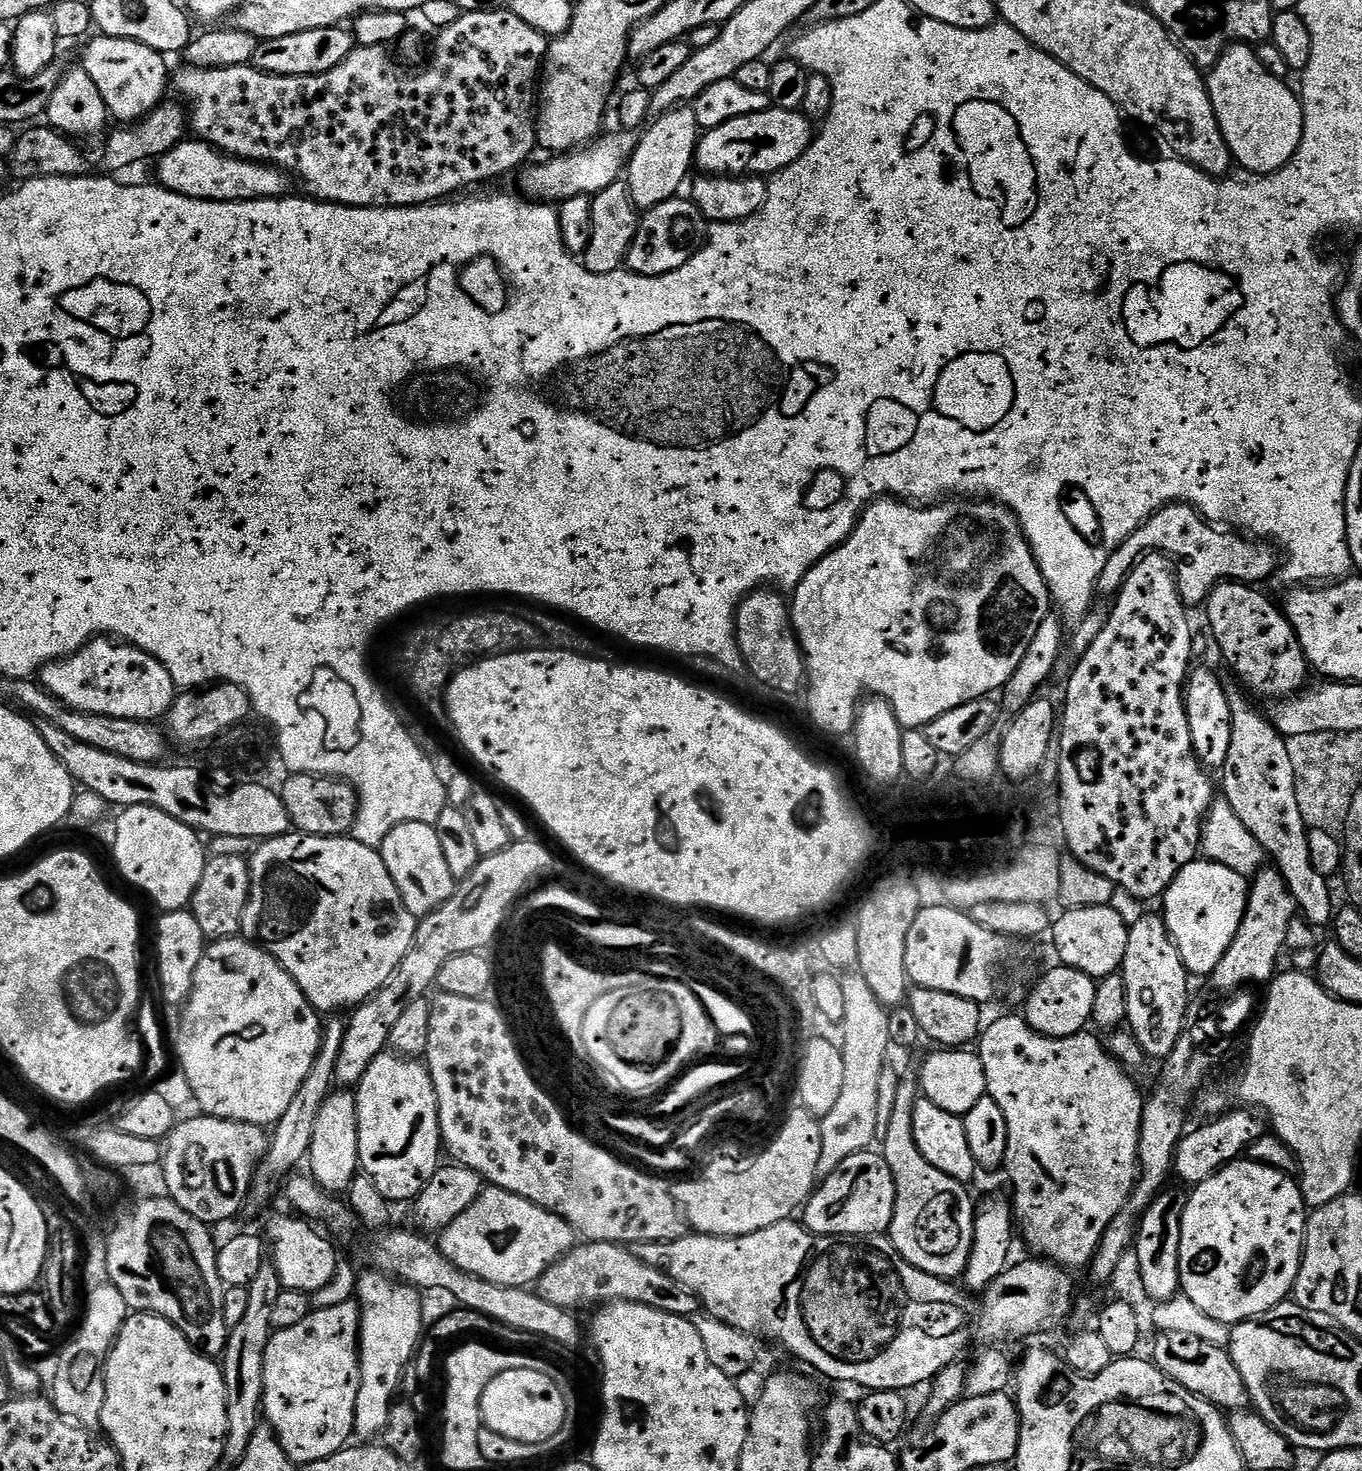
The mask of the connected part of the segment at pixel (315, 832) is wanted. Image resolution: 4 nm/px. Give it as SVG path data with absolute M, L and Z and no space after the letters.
M298 772L285 777L284 785L279 785L278 791L286 806L286 814L290 814L290 822L295 831L305 836L343 836L351 833L352 823L356 821L358 800L356 791L348 781L331 776L313 776L310 772Z

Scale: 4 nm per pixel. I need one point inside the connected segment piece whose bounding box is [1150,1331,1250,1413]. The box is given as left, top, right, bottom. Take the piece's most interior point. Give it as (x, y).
(1208, 1371)

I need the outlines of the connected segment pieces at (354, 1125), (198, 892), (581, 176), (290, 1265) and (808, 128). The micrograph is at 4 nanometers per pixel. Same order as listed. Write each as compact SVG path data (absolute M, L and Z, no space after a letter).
M336 1090L325 1099L322 1110L318 1114L318 1122L314 1122L314 1138L308 1151L306 1161L310 1175L325 1192L329 1194L347 1193L352 1180L358 1175L360 1168L360 1151L358 1150L358 1118L356 1117L356 1098L351 1091Z
M209 855L204 861L202 879L192 892L190 910L198 921L205 941L231 940L241 935L242 914L248 901L250 872L245 857Z
M615 130L607 136L601 135L591 144L574 152L553 155L545 164L532 164L520 176L519 191L529 200L537 202L559 202L575 196L593 197L596 193L606 190L615 180L621 179L622 173L627 169L632 152L636 149L637 133L632 130Z
M272 1216L268 1220L266 1240L270 1245L271 1263L276 1265L278 1278L284 1288L293 1288L309 1294L320 1292L330 1283L336 1273L338 1263L336 1248L331 1244L333 1241L323 1231L315 1232L312 1229L315 1227L307 1219L292 1216Z
M770 106L761 112L755 112L742 118L730 118L730 122L722 122L722 126L709 128L701 135L699 144L696 145L697 169L704 174L714 176L758 176L771 177L774 172L781 172L786 166L795 162L802 153L811 146L814 139L814 124L804 115L803 111L791 112L785 108Z

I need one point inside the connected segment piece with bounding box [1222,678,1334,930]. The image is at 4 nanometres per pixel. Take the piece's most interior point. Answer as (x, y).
(1259, 782)

